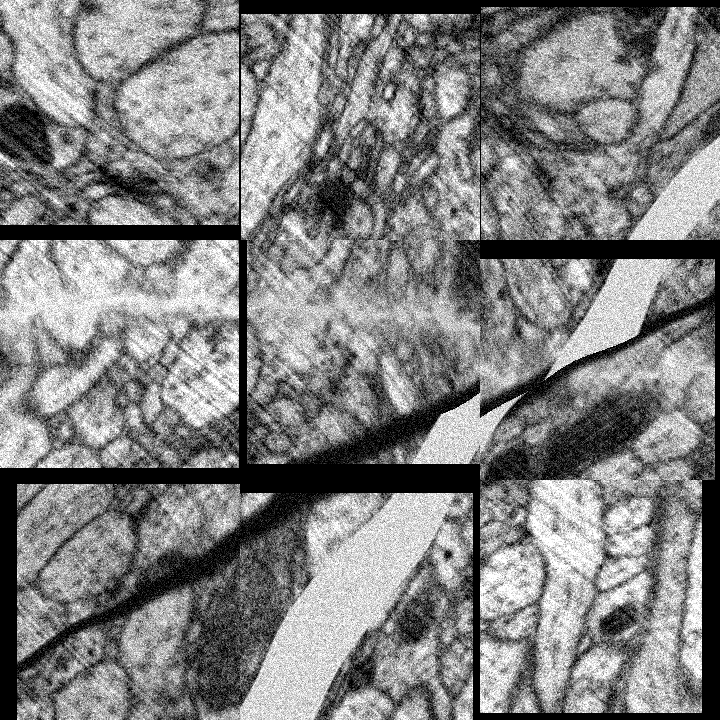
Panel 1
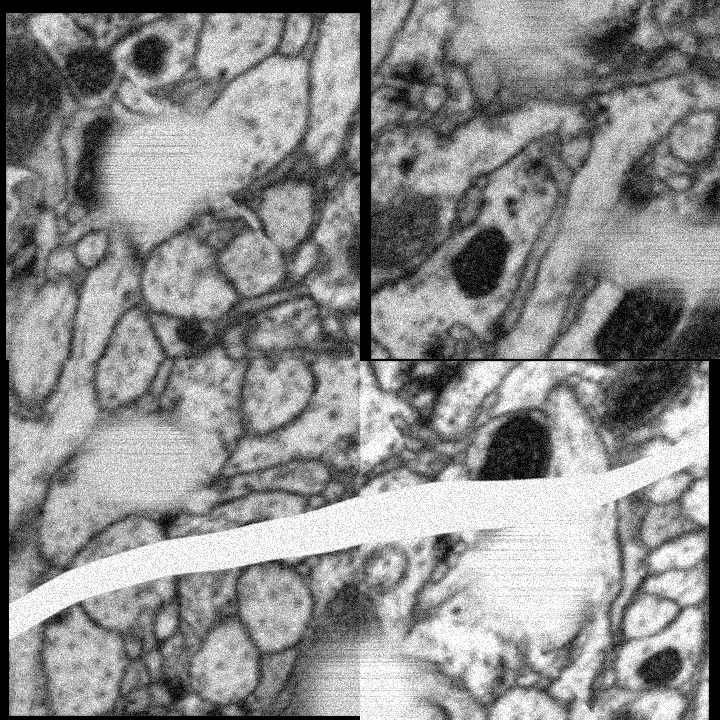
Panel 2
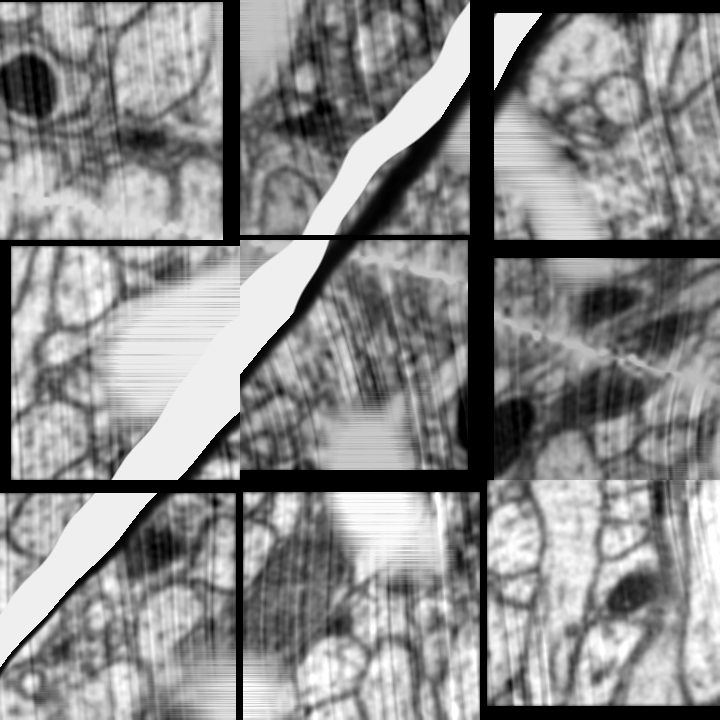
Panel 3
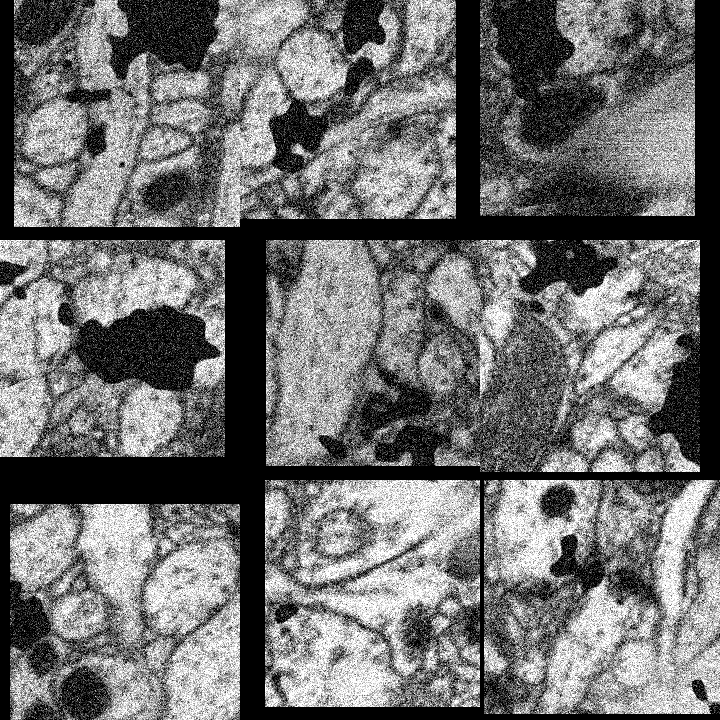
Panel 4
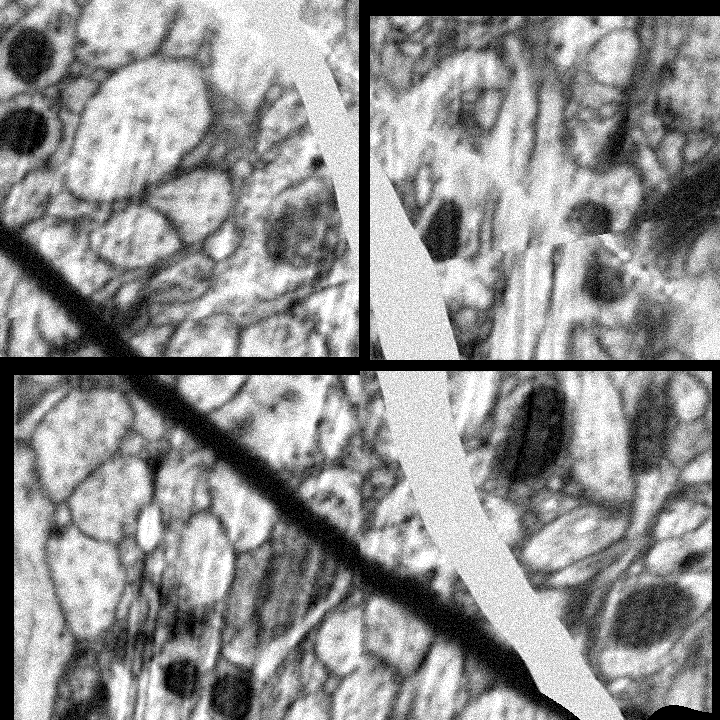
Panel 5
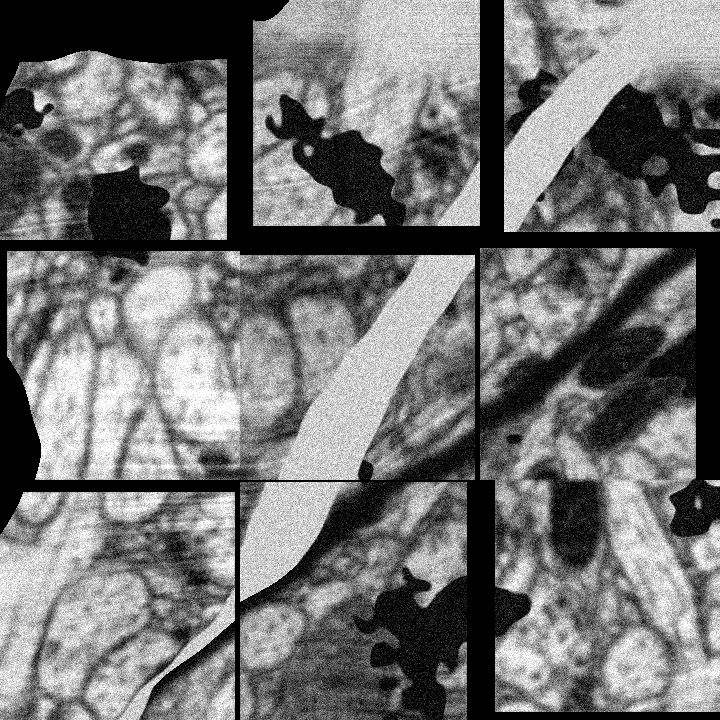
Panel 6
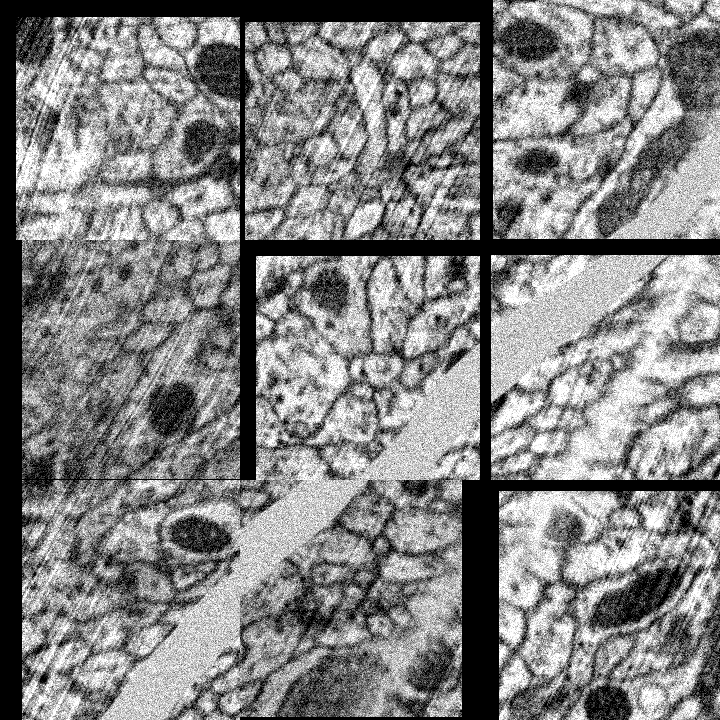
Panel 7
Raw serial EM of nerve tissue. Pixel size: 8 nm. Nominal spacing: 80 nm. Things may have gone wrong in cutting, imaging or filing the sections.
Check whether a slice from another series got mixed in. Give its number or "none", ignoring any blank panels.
7

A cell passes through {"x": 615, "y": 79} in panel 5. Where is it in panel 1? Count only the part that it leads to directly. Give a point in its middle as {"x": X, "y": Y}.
{"x": 610, "y": 122}

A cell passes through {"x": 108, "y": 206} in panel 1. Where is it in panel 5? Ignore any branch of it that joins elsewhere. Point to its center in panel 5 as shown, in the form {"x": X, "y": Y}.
{"x": 137, "y": 238}

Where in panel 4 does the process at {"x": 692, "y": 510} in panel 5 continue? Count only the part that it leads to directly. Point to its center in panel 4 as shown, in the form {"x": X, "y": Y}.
{"x": 159, "y": 142}

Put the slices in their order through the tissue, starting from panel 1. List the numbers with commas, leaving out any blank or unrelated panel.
1, 3, 4, 6, 2, 5

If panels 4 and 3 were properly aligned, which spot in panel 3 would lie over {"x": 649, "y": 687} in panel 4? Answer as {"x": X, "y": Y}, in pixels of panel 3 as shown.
{"x": 652, "y": 130}

